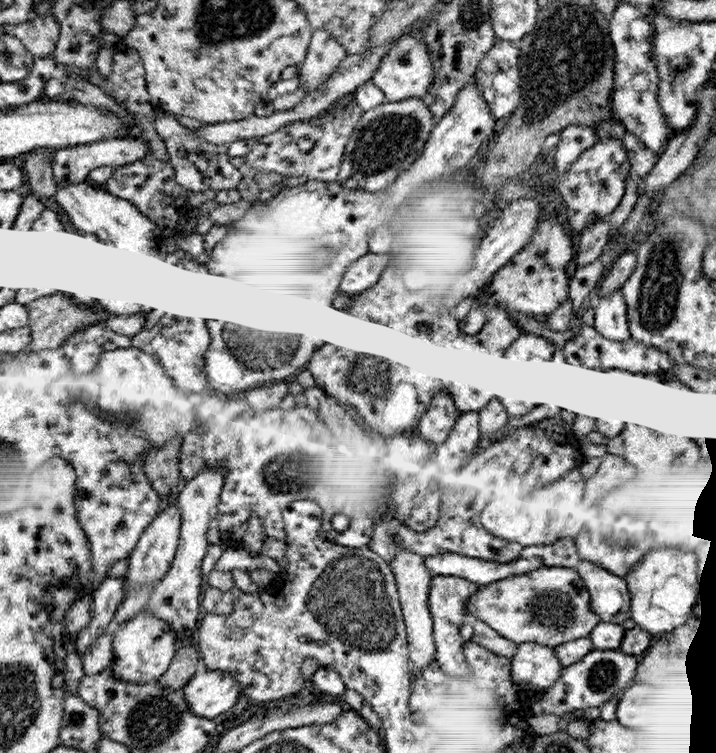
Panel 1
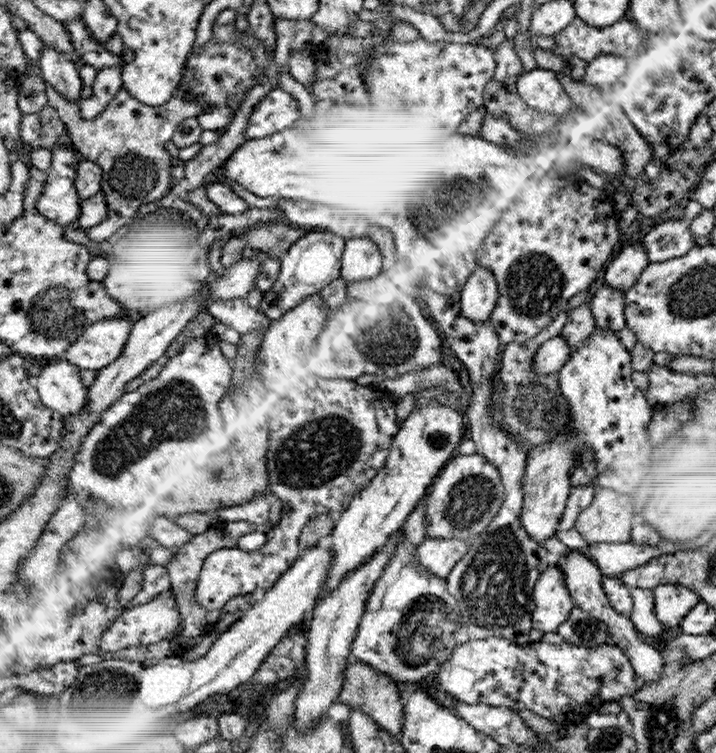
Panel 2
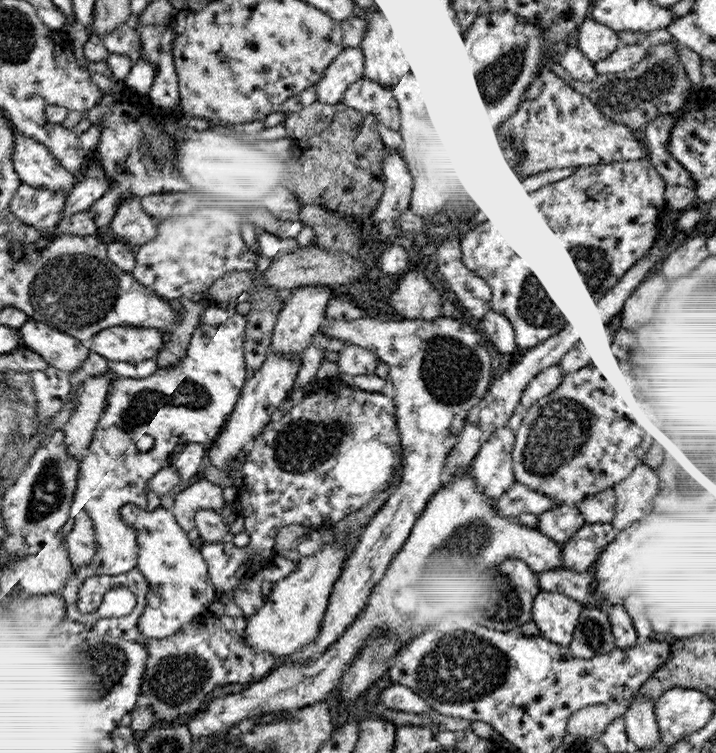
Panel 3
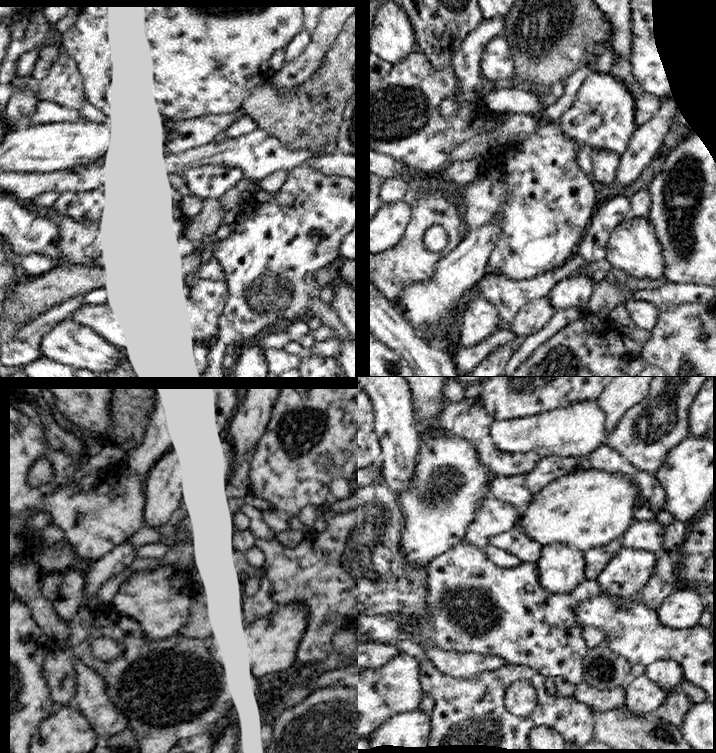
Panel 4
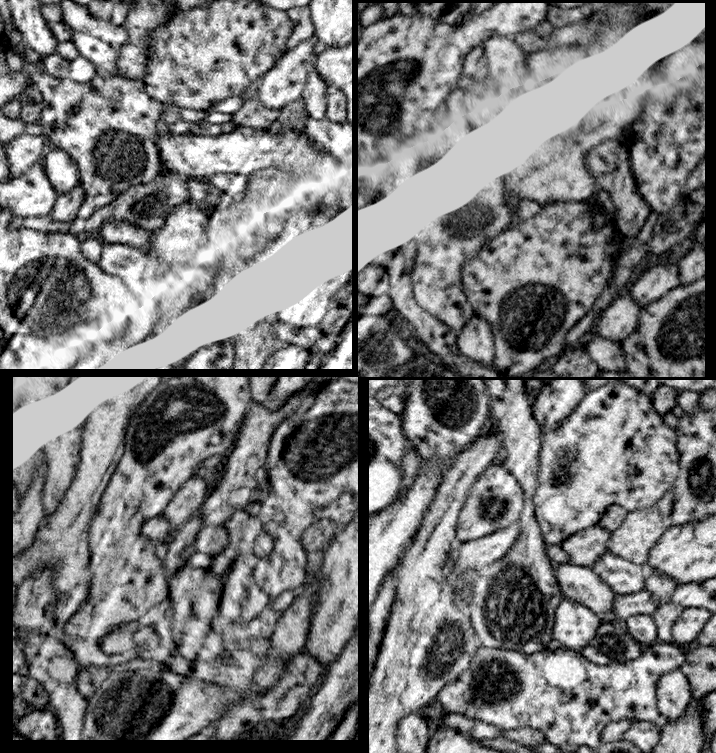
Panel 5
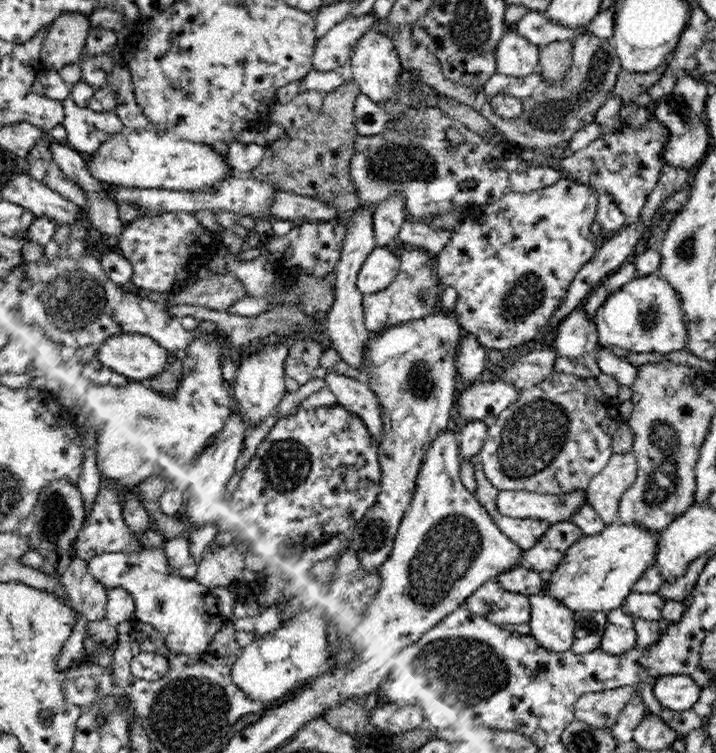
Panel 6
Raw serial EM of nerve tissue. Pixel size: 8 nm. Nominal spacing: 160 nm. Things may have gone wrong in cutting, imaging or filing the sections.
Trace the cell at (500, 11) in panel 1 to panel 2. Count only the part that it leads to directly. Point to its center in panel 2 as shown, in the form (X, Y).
(540, 89)

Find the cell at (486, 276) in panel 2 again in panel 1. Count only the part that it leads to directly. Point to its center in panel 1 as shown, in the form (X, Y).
(436, 425)

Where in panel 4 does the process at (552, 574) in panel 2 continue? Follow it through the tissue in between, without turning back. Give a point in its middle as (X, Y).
(562, 568)

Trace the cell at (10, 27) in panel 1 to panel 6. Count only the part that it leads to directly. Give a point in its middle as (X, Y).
(67, 38)

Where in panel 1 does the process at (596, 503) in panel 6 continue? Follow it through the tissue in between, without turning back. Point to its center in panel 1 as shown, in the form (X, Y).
(615, 471)

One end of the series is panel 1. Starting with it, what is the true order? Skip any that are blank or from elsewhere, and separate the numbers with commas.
1, 4, 6, 3, 5, 2

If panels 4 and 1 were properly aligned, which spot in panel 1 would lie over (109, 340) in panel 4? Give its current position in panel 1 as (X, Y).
(153, 364)

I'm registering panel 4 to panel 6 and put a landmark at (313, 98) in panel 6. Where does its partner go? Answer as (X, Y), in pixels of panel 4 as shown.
(305, 56)

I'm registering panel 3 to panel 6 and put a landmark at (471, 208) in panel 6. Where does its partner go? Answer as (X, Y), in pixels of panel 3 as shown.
(539, 185)

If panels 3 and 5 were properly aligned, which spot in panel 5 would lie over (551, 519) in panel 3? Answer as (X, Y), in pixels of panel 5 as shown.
(561, 544)

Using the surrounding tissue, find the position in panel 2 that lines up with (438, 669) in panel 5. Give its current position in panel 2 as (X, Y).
(419, 652)

